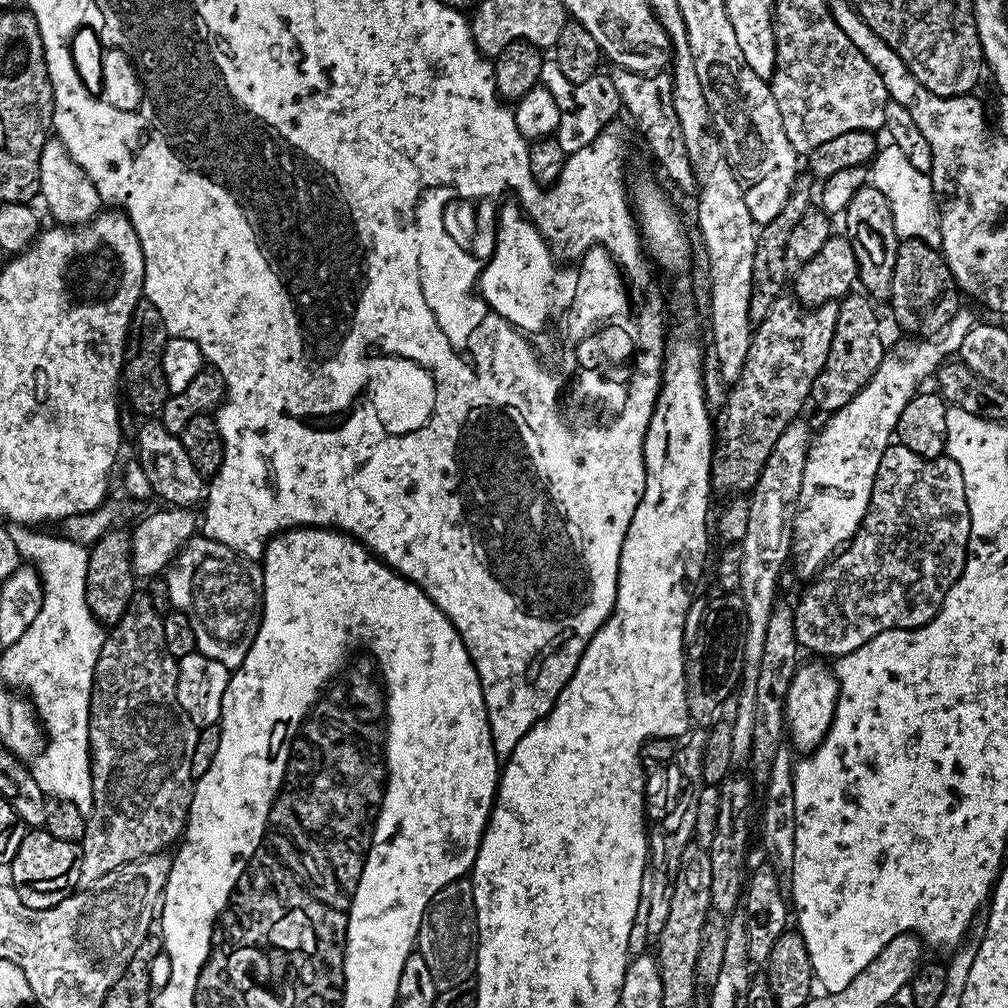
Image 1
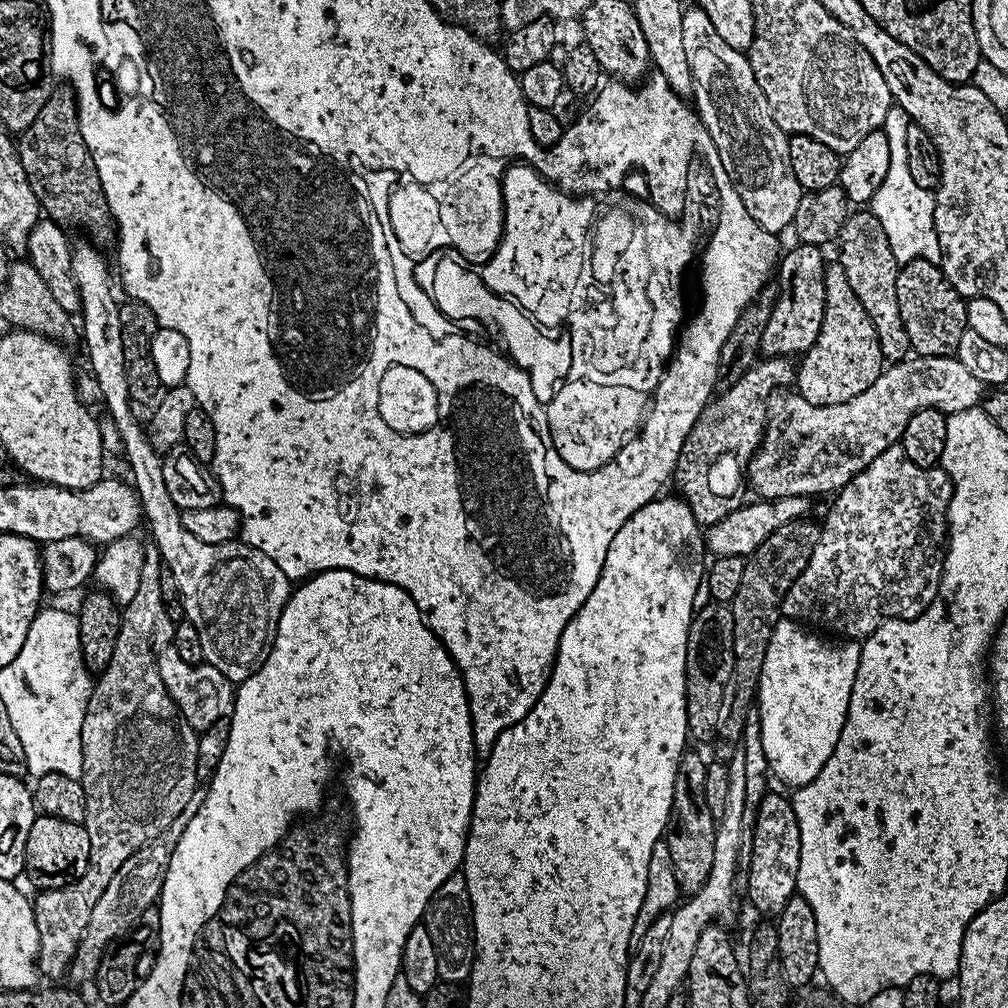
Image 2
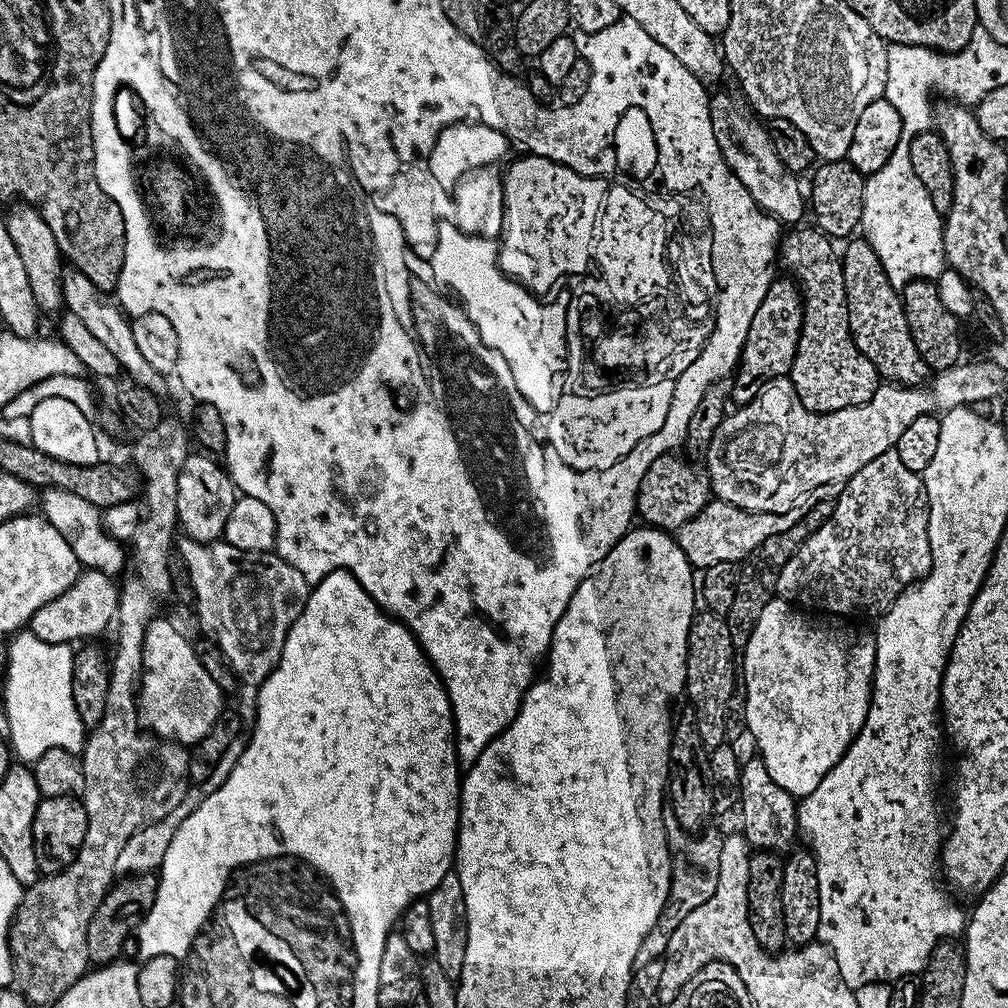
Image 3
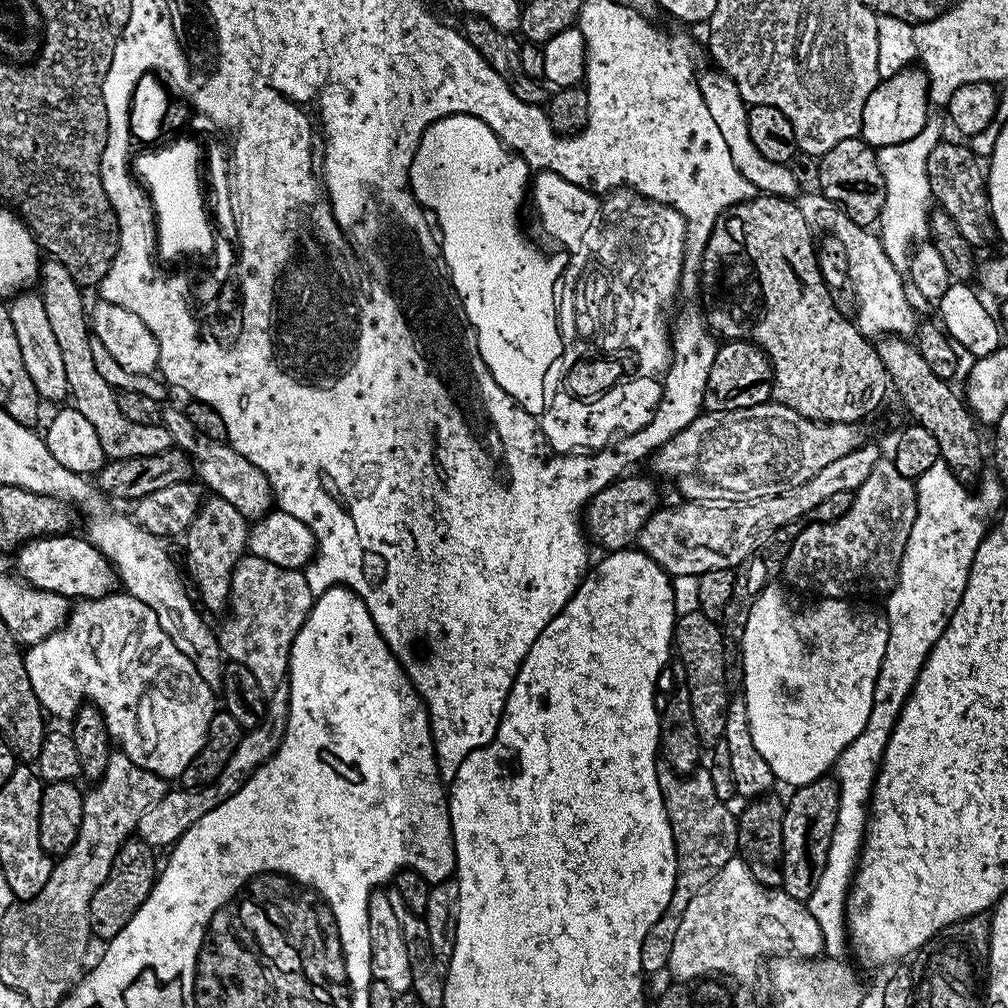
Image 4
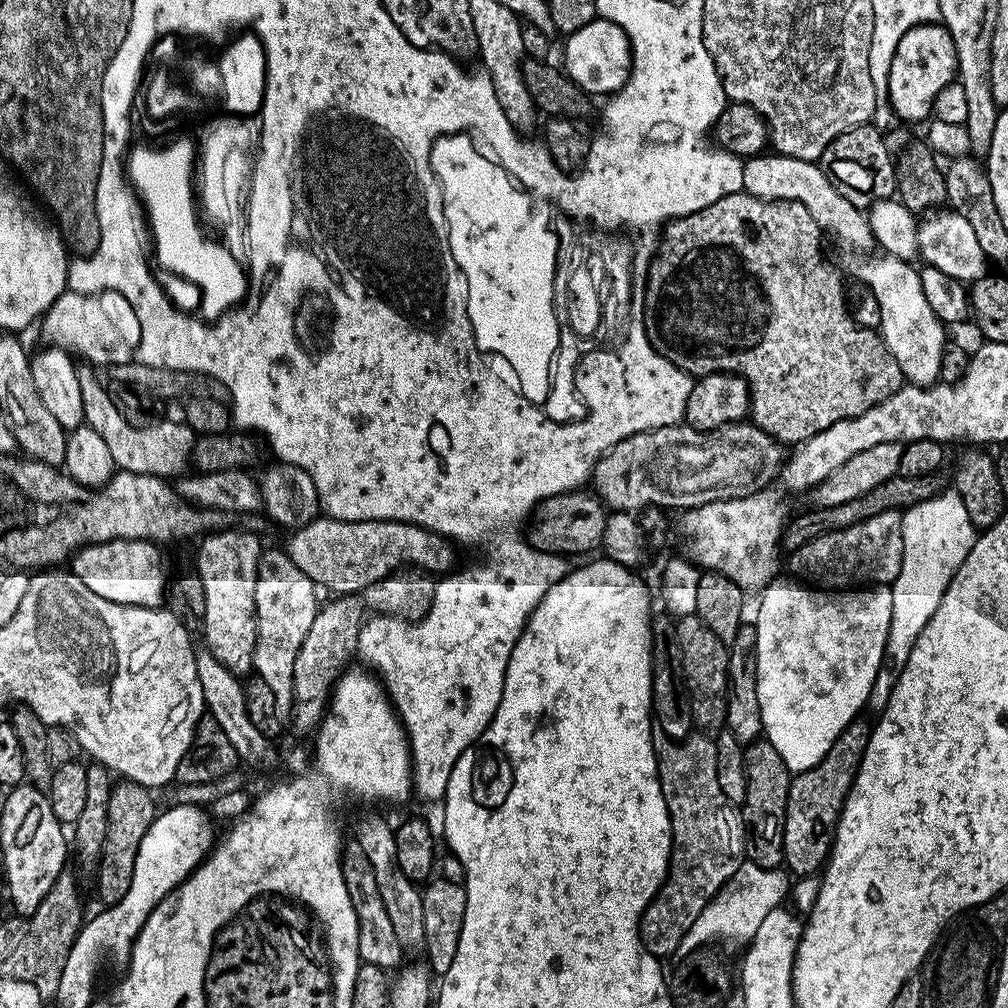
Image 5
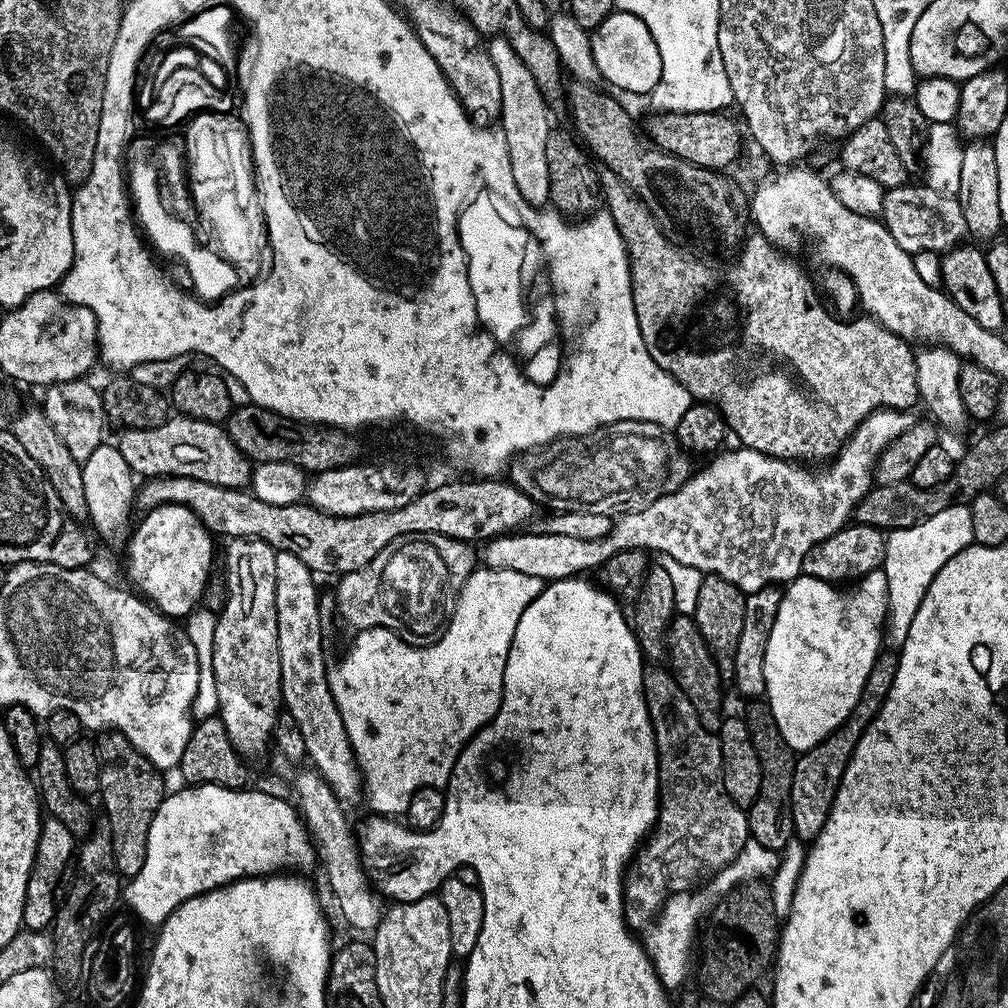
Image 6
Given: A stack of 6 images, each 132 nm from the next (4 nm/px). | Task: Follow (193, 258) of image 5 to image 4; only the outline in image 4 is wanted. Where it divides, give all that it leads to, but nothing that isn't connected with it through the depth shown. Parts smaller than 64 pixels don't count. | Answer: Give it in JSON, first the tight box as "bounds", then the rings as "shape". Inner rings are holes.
{"bounds":[134,143,211,262],"shape":[[[175,143],[173,146],[159,148],[146,156],[140,156],[134,162],[134,170],[137,177],[147,187],[153,211],[156,213],[157,221],[157,251],[165,261],[171,262],[177,254],[185,251],[207,251],[211,244],[208,227],[201,211],[201,197],[198,192],[201,190],[196,185],[195,177],[195,156],[196,147],[193,143]]]}

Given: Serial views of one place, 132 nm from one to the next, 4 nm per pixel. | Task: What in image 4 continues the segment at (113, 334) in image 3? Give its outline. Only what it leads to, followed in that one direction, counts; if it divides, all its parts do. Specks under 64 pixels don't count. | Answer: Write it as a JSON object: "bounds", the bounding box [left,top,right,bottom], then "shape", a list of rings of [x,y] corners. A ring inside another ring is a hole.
{"bounds":[161,405,274,522],"shape":[[[167,405],[161,411],[161,423],[172,436],[173,443],[183,449],[194,461],[194,472],[197,479],[213,494],[229,502],[245,520],[255,522],[271,511],[274,497],[269,479],[264,472],[258,470],[248,458],[226,442],[212,439],[195,429],[183,409],[176,409]]]}

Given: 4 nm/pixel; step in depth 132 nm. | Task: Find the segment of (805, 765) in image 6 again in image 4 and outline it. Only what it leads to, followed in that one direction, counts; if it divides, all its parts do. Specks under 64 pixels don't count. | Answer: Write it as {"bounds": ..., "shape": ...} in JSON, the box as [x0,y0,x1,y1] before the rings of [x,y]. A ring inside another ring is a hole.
{"bounds":[782,778,840,902],"shape":[[[821,778],[809,784],[799,785],[792,797],[787,797],[782,822],[782,850],[784,858],[782,866],[782,891],[790,894],[790,898],[807,902],[814,894],[814,886],[818,886],[818,878],[822,878],[822,870],[826,870],[826,858],[830,854],[830,842],[834,838],[834,826],[838,822],[838,806],[840,805],[840,786],[832,778]]]}

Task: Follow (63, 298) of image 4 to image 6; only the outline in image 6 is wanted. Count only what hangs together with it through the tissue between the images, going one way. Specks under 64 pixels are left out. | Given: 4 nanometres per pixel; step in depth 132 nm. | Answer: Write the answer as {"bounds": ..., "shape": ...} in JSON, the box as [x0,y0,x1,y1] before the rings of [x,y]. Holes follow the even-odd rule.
{"bounds":[118,415,253,489],"shape":[[[173,415],[157,428],[133,428],[119,433],[118,447],[122,458],[140,478],[181,476],[198,478],[214,486],[243,489],[251,481],[253,461],[234,446],[227,431],[220,424],[192,420],[188,416]]]}

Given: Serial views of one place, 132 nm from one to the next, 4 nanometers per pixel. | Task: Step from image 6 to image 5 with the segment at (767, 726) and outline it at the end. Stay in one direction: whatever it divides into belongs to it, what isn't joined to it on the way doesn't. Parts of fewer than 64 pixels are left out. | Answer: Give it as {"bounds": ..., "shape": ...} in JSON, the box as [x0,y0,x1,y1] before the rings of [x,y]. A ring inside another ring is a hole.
{"bounds":[739,738,793,868],"shape":[[[767,738],[753,740],[744,748],[744,769],[746,770],[746,798],[739,809],[744,821],[744,855],[749,861],[762,868],[780,868],[784,863],[784,819],[786,798],[790,794],[793,773],[788,771],[782,754],[774,750]]]}

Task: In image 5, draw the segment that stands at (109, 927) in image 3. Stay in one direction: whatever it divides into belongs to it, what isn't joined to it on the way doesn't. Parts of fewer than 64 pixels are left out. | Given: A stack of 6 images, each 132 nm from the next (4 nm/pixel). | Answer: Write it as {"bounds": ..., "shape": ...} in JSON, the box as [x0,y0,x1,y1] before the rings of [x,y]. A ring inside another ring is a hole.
{"bounds":[94,779,158,906],"shape":[[[121,779],[113,783],[110,794],[110,810],[106,822],[106,838],[102,842],[100,863],[94,873],[96,892],[100,895],[100,904],[115,906],[126,898],[126,890],[130,890],[134,878],[134,861],[138,858],[142,838],[148,836],[148,831],[158,815],[156,800],[149,789],[143,788],[133,780]]]}

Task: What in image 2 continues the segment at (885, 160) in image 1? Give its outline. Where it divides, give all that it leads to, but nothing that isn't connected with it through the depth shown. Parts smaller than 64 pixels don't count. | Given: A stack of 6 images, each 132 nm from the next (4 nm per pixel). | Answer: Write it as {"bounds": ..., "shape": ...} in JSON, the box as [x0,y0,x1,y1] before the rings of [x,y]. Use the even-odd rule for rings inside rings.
{"bounds":[870,106,941,265],"shape":[[[894,106],[886,114],[882,130],[890,142],[890,170],[870,201],[870,210],[882,224],[897,265],[919,259],[939,263],[941,246],[934,226],[935,193],[929,188],[918,186],[911,177],[906,155],[906,130],[909,123],[908,115],[901,108]]]}

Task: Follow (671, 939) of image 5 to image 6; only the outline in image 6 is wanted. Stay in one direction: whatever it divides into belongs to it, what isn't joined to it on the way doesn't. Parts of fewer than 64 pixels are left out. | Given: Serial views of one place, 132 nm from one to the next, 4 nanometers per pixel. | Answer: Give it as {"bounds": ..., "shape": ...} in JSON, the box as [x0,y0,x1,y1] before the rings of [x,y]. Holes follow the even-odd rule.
{"bounds":[622,666,750,930],"shape":[[[660,666],[649,667],[644,673],[644,697],[656,732],[654,760],[660,766],[660,798],[654,812],[654,823],[622,876],[622,920],[632,930],[647,929],[672,895],[679,891],[692,891],[705,878],[722,870],[750,838],[747,811],[738,807],[730,794],[726,794],[719,735],[706,730],[702,722],[698,722],[694,706],[676,684],[671,671],[664,669],[663,672]]]}

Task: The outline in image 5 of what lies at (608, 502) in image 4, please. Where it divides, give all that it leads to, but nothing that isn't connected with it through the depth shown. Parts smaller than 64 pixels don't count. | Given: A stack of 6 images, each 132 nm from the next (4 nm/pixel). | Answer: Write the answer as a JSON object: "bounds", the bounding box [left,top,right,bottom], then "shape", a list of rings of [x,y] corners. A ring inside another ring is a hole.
{"bounds":[526,491,608,558],"shape":[[[591,491],[563,492],[541,500],[536,505],[530,520],[532,529],[529,532],[527,529],[526,539],[539,552],[555,552],[557,556],[573,558],[572,556],[580,556],[583,552],[592,552],[595,548],[597,551],[603,545],[608,517],[604,501]]]}

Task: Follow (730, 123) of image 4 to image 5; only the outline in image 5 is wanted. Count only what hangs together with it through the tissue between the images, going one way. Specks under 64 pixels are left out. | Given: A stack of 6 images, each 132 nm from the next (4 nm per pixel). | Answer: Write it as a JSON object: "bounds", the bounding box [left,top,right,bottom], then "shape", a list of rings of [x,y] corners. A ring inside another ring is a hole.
{"bounds":[743,158,873,248],"shape":[[[752,158],[744,166],[743,191],[763,200],[793,200],[802,202],[806,210],[818,222],[825,233],[837,236],[848,248],[873,247],[872,231],[867,215],[861,209],[855,208],[826,178],[824,169],[816,162],[780,162],[784,164],[767,164],[764,158]]]}

